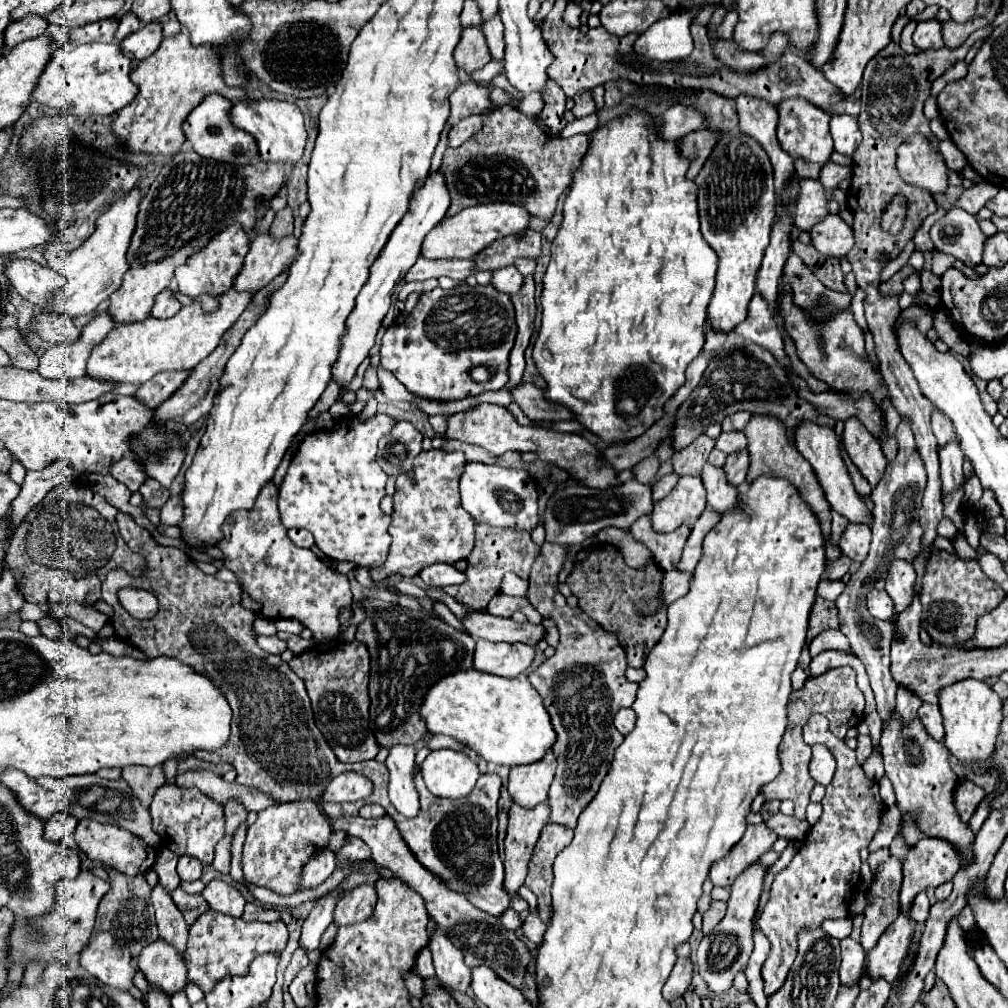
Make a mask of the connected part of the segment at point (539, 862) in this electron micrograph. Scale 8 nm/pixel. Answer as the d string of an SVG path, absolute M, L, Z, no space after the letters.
M548 823L540 839L534 847L530 865L528 865L528 877L526 887L538 897L538 915L544 923L552 917L552 901L550 901L550 885L552 885L552 863L556 855L572 841L572 831L558 823Z

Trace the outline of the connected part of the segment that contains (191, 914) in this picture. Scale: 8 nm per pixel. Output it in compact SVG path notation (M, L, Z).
M180 887L172 893L172 899L174 899L176 907L182 911L188 925L192 925L200 915L204 915L208 911L208 905L202 895L188 895Z

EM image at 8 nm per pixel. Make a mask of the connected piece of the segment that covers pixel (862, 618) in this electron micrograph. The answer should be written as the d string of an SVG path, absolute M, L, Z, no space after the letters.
M902 417L894 437L898 441L898 455L892 463L888 463L884 477L870 493L870 499L874 503L874 509L872 509L874 523L870 525L872 527L870 553L866 561L862 563L862 567L858 569L858 573L852 575L850 581L846 583L844 593L836 599L840 631L848 637L852 651L858 655L858 659L866 667L872 691L876 695L878 713L882 719L888 719L890 711L894 709L894 697L898 689L890 673L890 643L892 643L894 627L890 627L888 621L878 621L870 617L868 611L862 611L864 597L870 589L884 589L884 577L886 577L886 571L892 559L912 561L912 557L916 557L916 549L920 549L920 537L922 537L920 525L916 521L916 513L920 511L924 489L926 489L926 469L924 469L924 461L920 459L920 453L914 441L912 421L908 417Z

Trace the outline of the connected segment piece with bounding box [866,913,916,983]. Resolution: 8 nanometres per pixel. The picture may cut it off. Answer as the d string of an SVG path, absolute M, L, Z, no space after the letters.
M900 913L898 919L884 931L876 947L866 955L866 967L868 975L874 977L884 977L890 983L898 977L900 965L908 957L908 949L912 947L912 935L916 931L916 921Z

